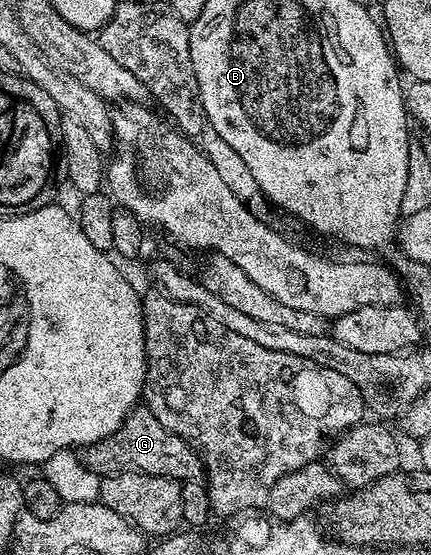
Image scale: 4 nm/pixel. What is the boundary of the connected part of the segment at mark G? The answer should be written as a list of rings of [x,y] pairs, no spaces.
[[[136,405],[125,421],[109,437],[91,443],[81,455],[83,463],[100,477],[140,471],[166,479],[178,479],[180,483],[190,479],[203,479],[203,458],[177,433],[165,429],[157,417],[145,405]]]

